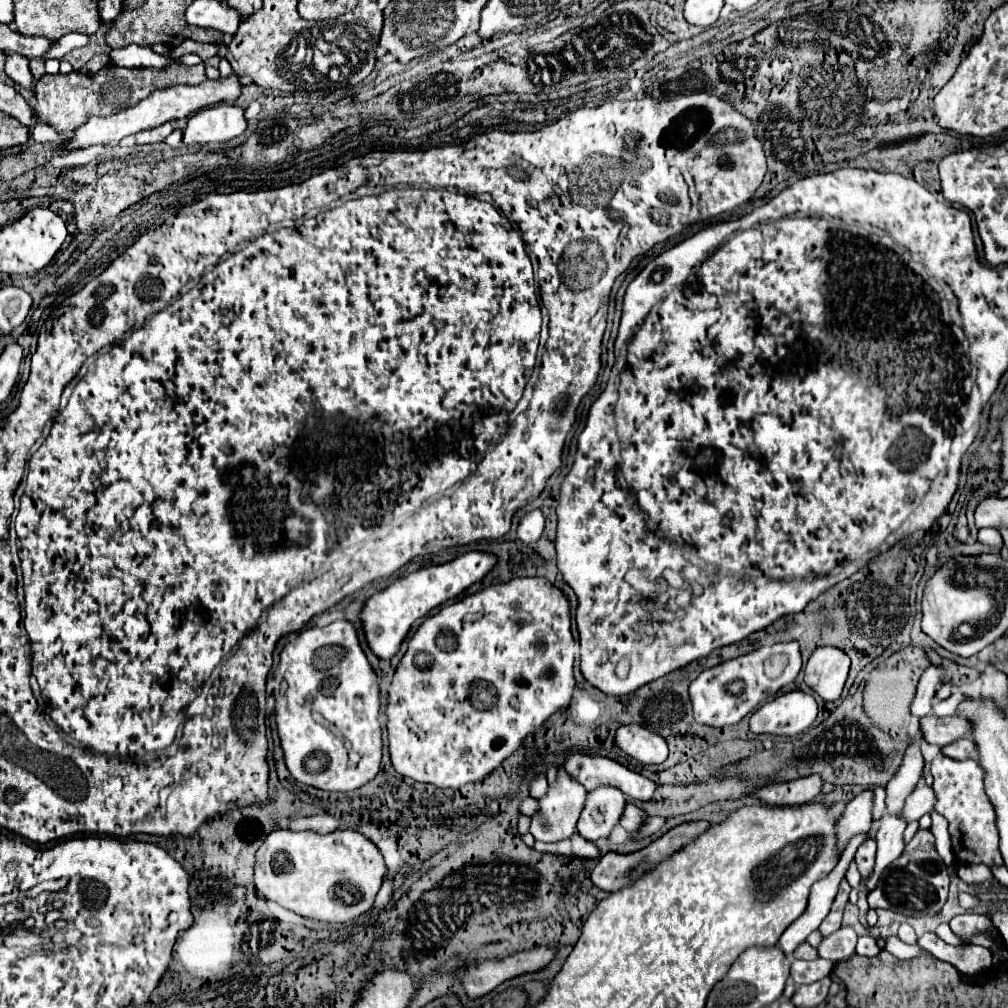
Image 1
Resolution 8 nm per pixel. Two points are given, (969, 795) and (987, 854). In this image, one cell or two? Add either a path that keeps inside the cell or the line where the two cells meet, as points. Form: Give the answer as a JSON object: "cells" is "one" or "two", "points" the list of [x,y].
{"cells":"one","points":[[970,830]]}

